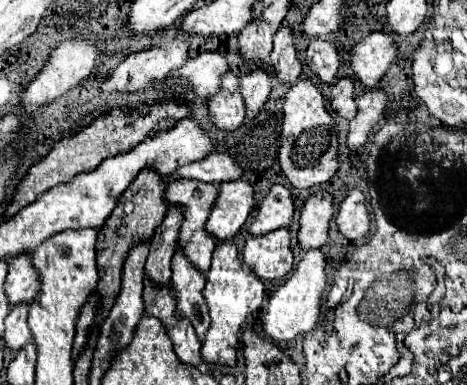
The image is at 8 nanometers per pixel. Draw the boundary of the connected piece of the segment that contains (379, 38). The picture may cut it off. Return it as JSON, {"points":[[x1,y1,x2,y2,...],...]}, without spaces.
{"points":[[373,31,353,47,351,65,365,87,373,87,397,57,397,43,387,31]]}

